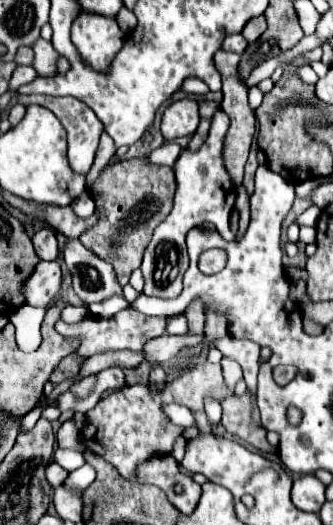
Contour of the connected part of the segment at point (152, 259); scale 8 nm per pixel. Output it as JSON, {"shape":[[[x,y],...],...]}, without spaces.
{"shape":[[[218,110],[214,114],[214,120],[212,120],[212,128],[210,128],[210,134],[208,134],[208,140],[206,144],[196,150],[196,152],[188,152],[184,150],[180,154],[180,158],[176,160],[174,164],[174,172],[176,172],[176,194],[174,194],[174,208],[172,212],[166,216],[164,222],[160,222],[154,230],[154,236],[144,252],[144,260],[142,260],[142,274],[144,274],[144,294],[148,296],[156,296],[156,298],[176,298],[180,292],[182,292],[182,276],[188,268],[188,254],[186,254],[186,244],[184,244],[184,238],[186,238],[186,232],[194,226],[212,226],[216,228],[224,240],[234,240],[234,232],[230,230],[230,212],[234,210],[234,200],[236,200],[236,188],[232,186],[228,174],[224,174],[224,164],[220,162],[220,150],[222,150],[222,138],[228,130],[228,116]]]}

